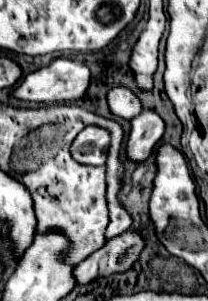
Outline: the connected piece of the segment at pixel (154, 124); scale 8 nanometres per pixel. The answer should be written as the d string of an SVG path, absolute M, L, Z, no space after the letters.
M147 108L139 116L131 118L131 132L127 144L129 158L137 162L147 160L155 144L159 144L159 140L163 138L163 134L165 134L165 122L155 110Z

